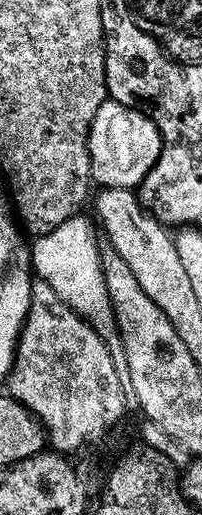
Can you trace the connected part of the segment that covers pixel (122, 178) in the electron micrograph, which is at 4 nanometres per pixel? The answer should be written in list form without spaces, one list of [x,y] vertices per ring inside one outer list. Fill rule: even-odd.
[[[106,98],[103,105],[95,113],[89,130],[89,164],[91,179],[102,188],[127,187],[140,188],[143,177],[161,152],[161,134],[159,129],[149,120],[144,110],[136,107],[125,107],[113,99]]]

